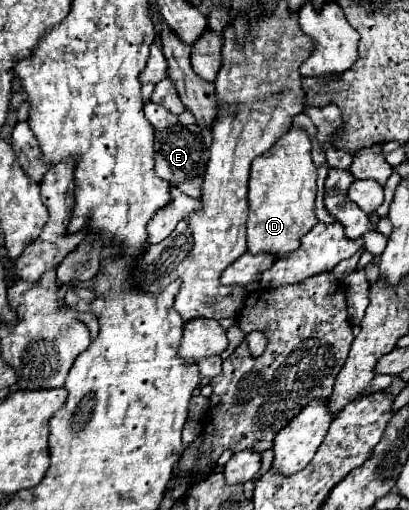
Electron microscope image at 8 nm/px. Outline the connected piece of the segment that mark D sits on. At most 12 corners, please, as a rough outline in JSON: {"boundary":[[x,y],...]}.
{"boundary":[[310,137],[256,157],[248,253],[276,259],[318,223]]}

